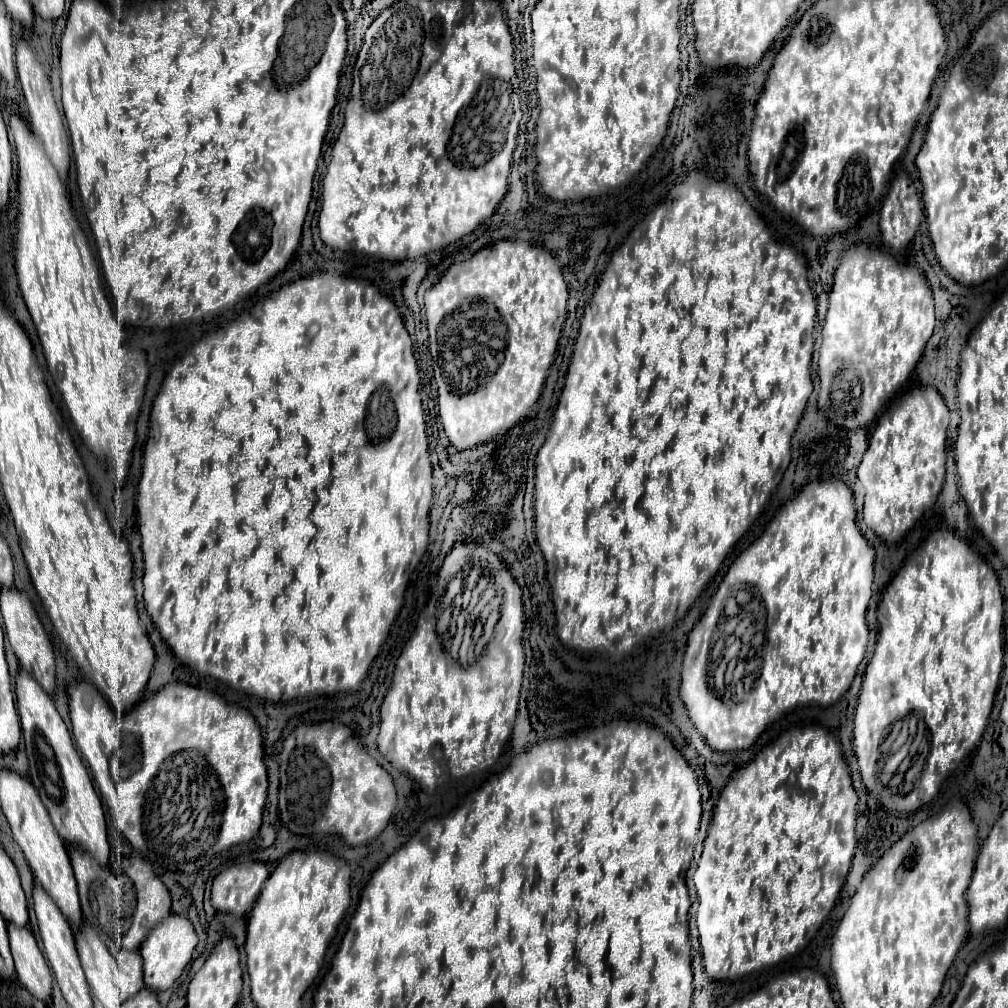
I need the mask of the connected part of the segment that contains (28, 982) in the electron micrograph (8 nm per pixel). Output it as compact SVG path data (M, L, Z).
M16 923L8 925L8 939L12 957L16 963L16 975L18 981L36 997L42 1001L50 999L50 987L52 987L52 973L46 965L44 955L40 953L40 947L28 927L18 927Z

